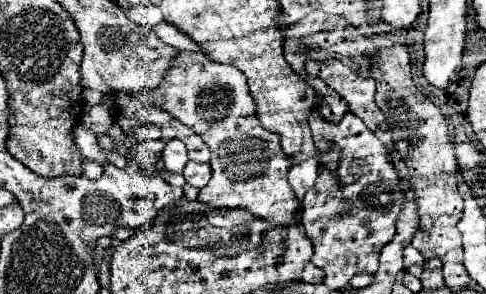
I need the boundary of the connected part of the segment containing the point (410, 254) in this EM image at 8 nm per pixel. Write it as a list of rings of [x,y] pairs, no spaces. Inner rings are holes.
[[[411,246],[405,248],[405,260],[403,260],[405,270],[409,270],[415,276],[419,276],[421,270],[423,270],[423,264],[425,264],[425,260],[421,258],[421,254],[415,248],[411,248]]]

